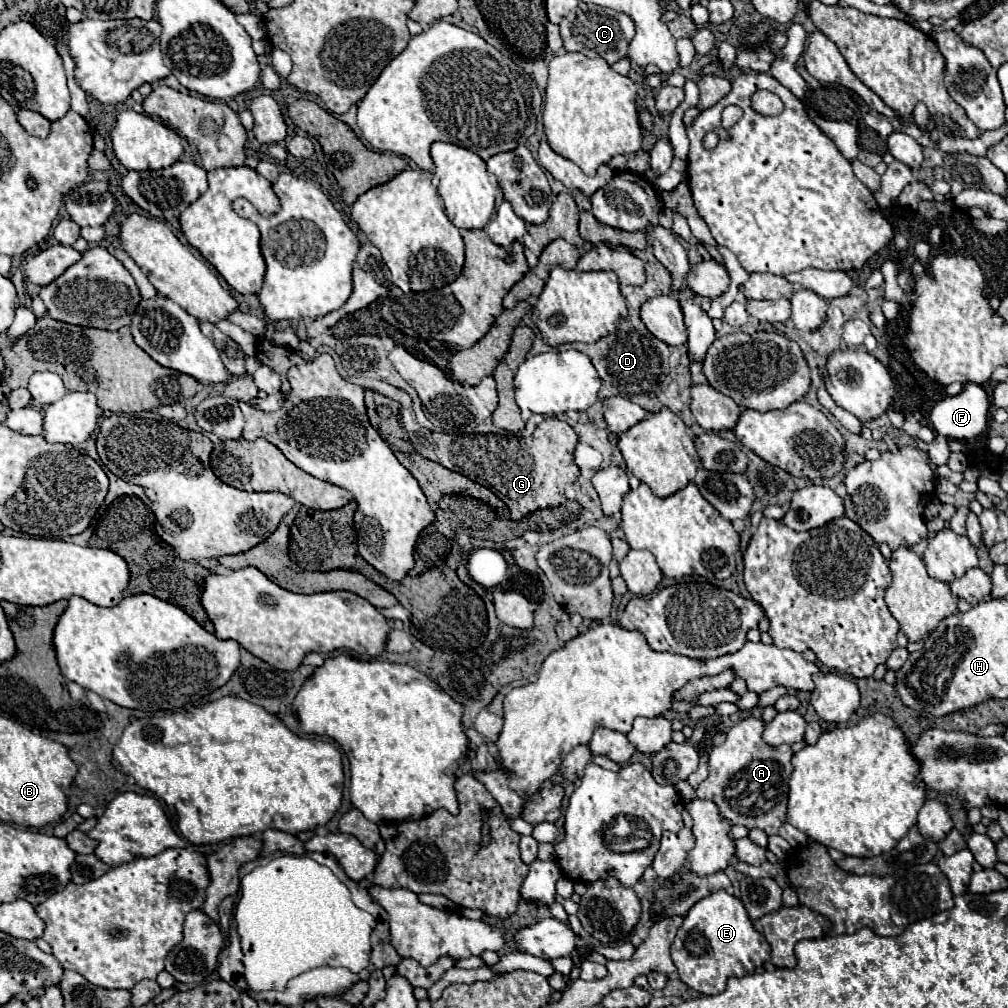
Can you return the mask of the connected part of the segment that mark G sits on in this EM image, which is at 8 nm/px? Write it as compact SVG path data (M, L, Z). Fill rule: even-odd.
M347 375L347 379L361 385L363 389L371 389L385 397L397 399L401 403L401 421L409 433L413 447L425 459L437 461L443 467L447 467L455 473L461 473L461 475L469 477L471 481L495 491L495 495L499 499L503 499L503 503L509 507L511 519L515 519L515 521L537 509L557 507L557 505L565 503L565 495L563 495L565 487L579 477L579 467L573 461L573 451L575 451L579 437L575 435L573 427L567 421L561 421L557 417L545 417L537 425L535 433L527 439L527 443L519 443L519 439L515 435L493 433L445 435L445 433L429 431L417 423L413 407L411 407L411 397L405 391L401 391L385 381L379 381L379 379L367 379L367 377L351 379L349 375Z

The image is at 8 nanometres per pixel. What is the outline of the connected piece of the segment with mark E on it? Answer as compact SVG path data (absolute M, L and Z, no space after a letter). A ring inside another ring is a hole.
M721 889L703 897L689 909L671 945L671 957L685 985L703 995L717 995L731 977L743 977L767 963L771 959L771 947L753 927L741 899Z

